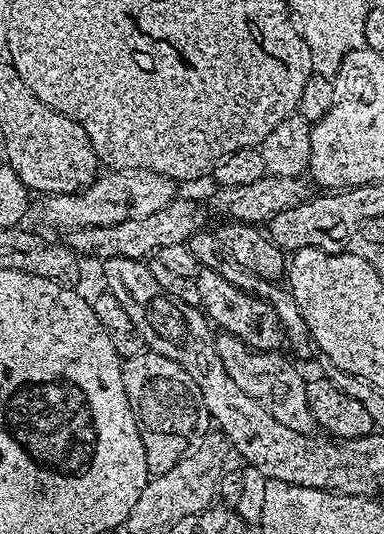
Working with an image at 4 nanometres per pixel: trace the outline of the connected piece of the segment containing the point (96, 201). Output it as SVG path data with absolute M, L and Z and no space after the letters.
M111 170L100 175L87 189L77 194L52 195L49 199L49 220L63 230L91 226L110 226L123 220L151 216L174 201L174 179L150 170Z

